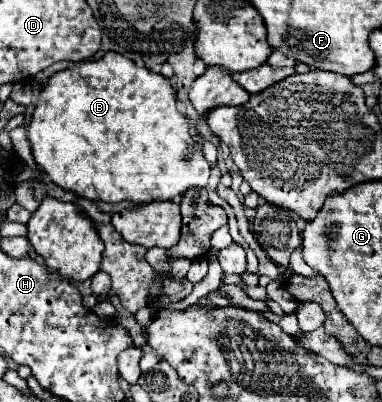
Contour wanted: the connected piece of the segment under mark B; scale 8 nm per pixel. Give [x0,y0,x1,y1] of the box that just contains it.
[27,52,209,204]

